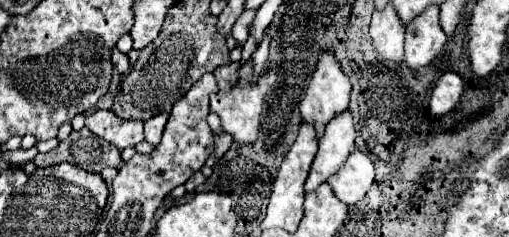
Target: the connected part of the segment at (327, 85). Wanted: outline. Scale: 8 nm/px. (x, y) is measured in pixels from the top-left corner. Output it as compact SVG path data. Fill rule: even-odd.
M334 49L322 51L320 57L318 57L318 61L316 61L316 69L314 69L314 73L312 73L312 77L310 77L310 81L308 81L304 99L300 101L302 119L314 123L314 127L316 127L316 131L318 131L318 137L322 137L326 123L328 123L334 115L338 115L338 113L342 113L342 111L348 109L350 91L352 91L350 79L348 79L346 73L342 71L340 61L334 57Z

